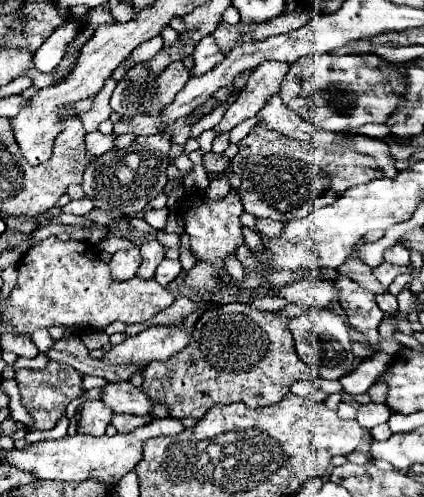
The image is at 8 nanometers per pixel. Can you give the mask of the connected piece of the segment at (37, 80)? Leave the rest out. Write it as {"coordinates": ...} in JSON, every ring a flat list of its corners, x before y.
{"coordinates":[[35,67,29,69,27,76,33,80,33,86,39,88,39,90,45,88,45,86,51,86,51,84,53,84,53,74,41,74,41,72,37,72]]}

